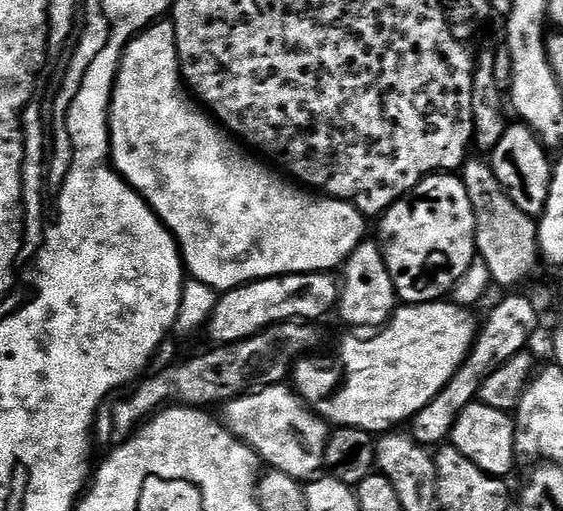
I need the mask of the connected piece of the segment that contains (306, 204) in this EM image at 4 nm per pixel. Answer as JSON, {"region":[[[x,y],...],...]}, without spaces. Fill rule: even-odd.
{"region":[[[162,19],[150,25],[149,28],[137,34],[137,36],[129,42],[129,45],[125,48],[125,52],[121,55],[121,67],[117,70],[117,84],[113,86],[113,103],[109,106],[109,151],[113,168],[116,169],[117,172],[120,173],[121,178],[149,204],[150,209],[157,214],[157,218],[159,218],[160,221],[165,224],[165,228],[172,233],[173,238],[177,241],[177,248],[181,251],[181,260],[187,270],[188,276],[192,278],[192,280],[207,283],[212,289],[218,291],[238,289],[239,286],[249,285],[252,281],[262,281],[268,277],[282,277],[283,275],[291,275],[292,273],[327,273],[330,271],[337,271],[344,266],[345,260],[353,254],[355,247],[359,247],[367,240],[367,233],[365,233],[367,218],[363,216],[354,205],[346,201],[340,201],[334,197],[318,195],[316,192],[310,191],[308,188],[286,179],[276,168],[270,167],[264,160],[258,159],[256,156],[246,152],[246,150],[242,148],[232,136],[227,135],[226,130],[222,128],[222,126],[218,124],[192,96],[190,96],[179,72],[177,36],[173,30],[172,20]]]}

